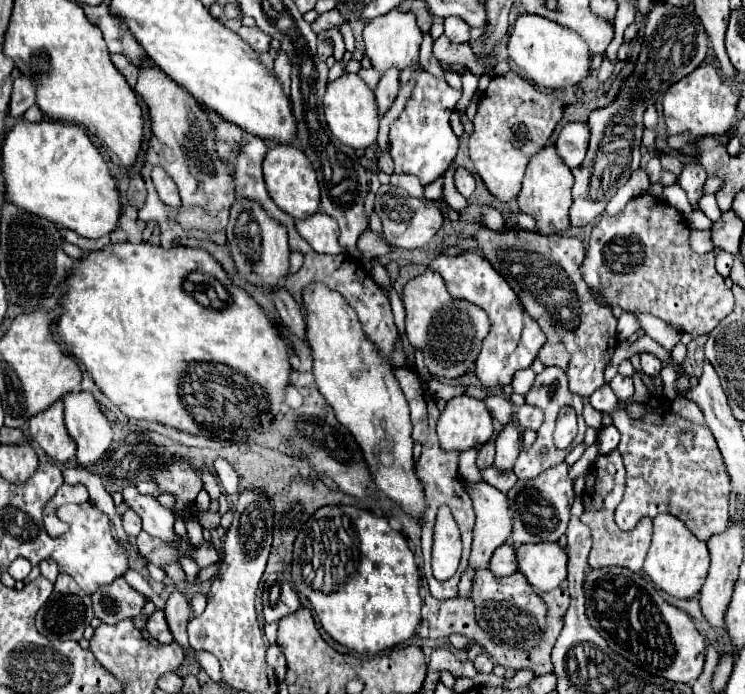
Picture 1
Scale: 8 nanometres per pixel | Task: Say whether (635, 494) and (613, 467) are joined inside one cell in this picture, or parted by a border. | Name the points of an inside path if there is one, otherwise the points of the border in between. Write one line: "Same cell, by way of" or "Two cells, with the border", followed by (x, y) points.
Two cells, with the border (617, 448), (620, 451), (620, 454), (623, 456), (625, 466), (625, 492), (623, 495), (623, 500), (620, 502), (620, 505), (616, 508), (615, 513)

